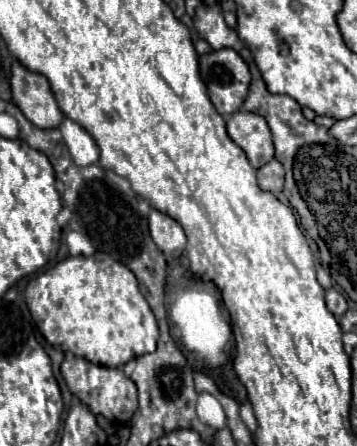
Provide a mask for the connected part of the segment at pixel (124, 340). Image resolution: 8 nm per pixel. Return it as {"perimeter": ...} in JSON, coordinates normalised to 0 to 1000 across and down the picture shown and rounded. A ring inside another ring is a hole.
{"perimeter":[[[263,567],[258,576],[185,576],[179,585],[101,617],[73,643],[73,679],[129,765],[157,783],[174,778],[179,791],[196,787],[213,800],[235,800],[275,818],[336,823],[370,800],[437,787],[437,765],[448,751],[437,711],[392,657],[375,612],[303,567]]]}

